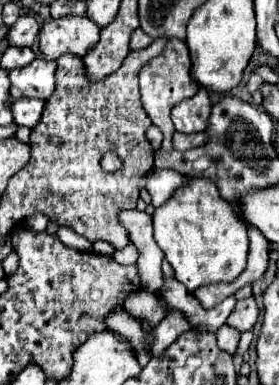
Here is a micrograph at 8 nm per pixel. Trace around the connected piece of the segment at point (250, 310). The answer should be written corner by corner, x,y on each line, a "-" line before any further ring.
248,297
248,299
236,303
236,307
234,307
234,311
230,313
226,325
230,325
230,327
234,327
236,331
244,333
244,331
250,331
250,329
254,327
256,319
258,319
256,301
254,301
252,297

